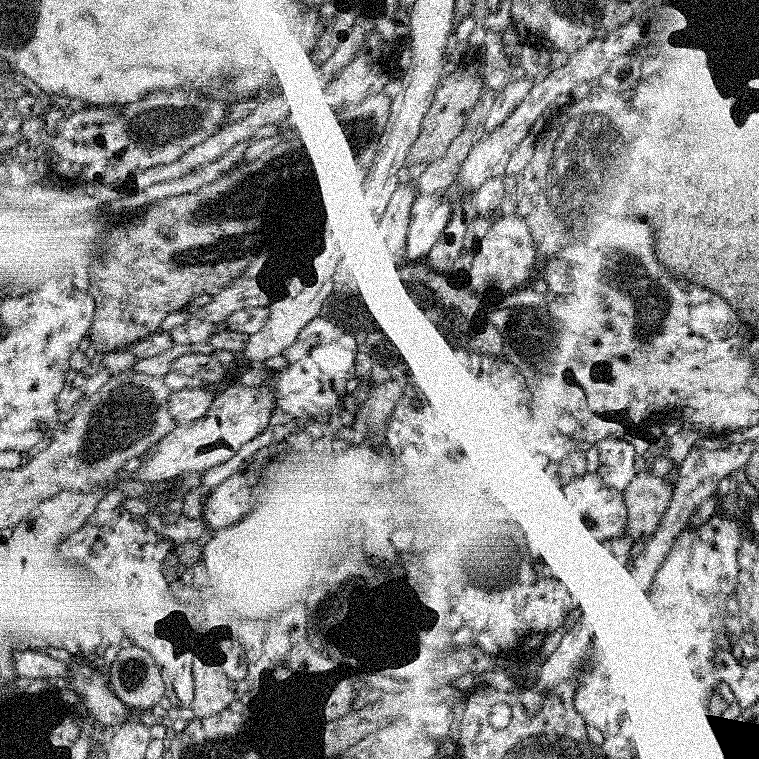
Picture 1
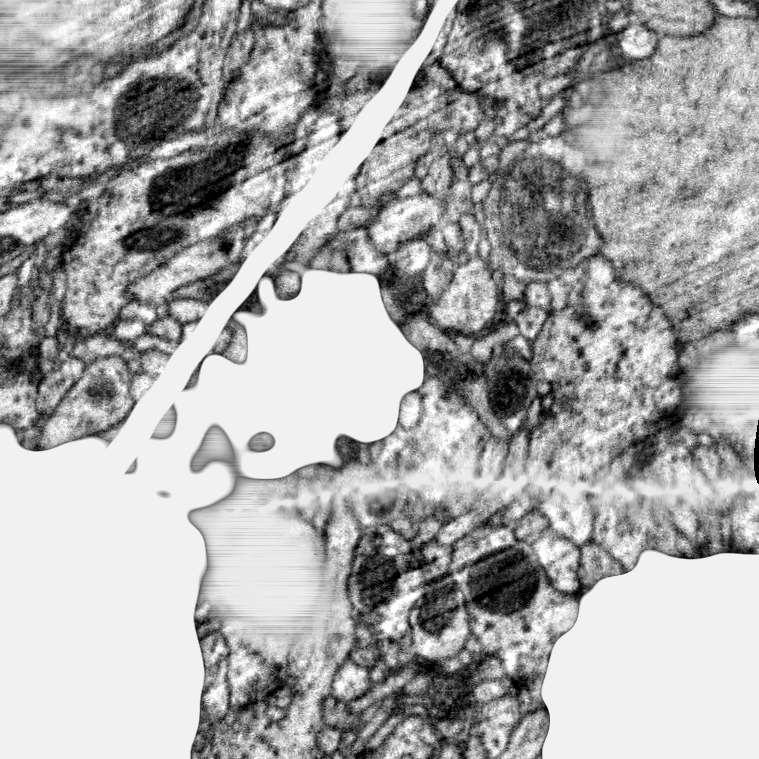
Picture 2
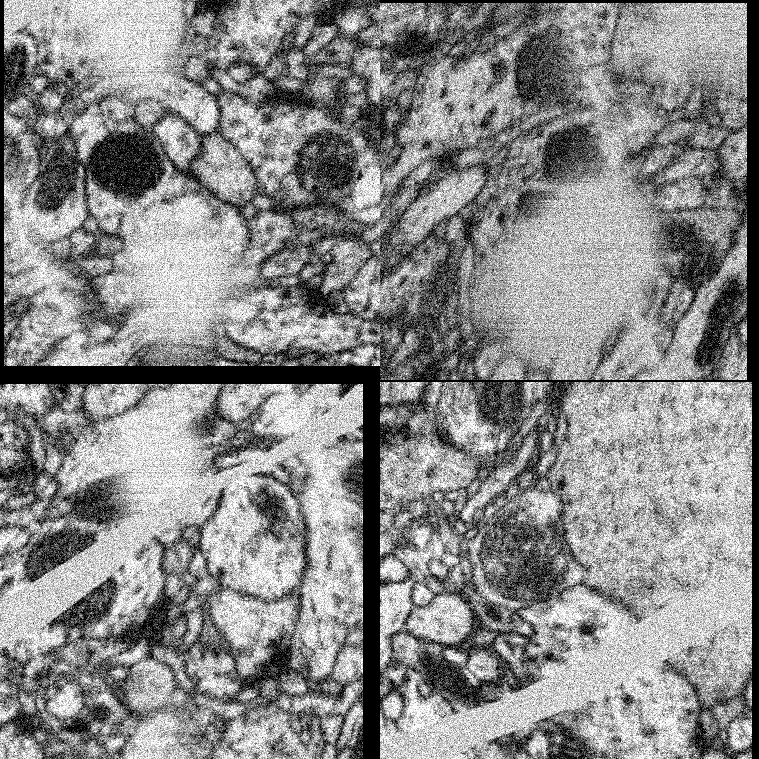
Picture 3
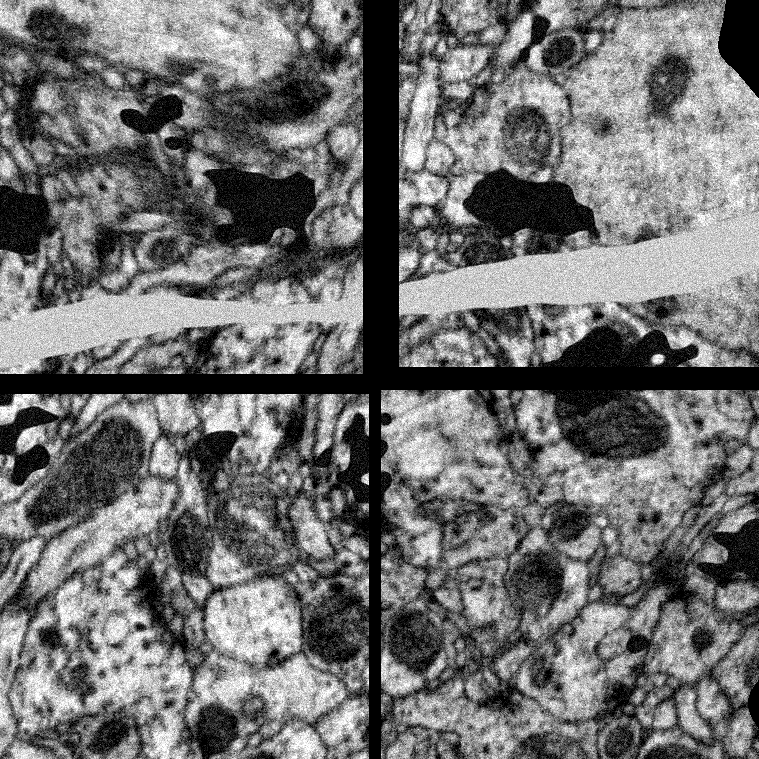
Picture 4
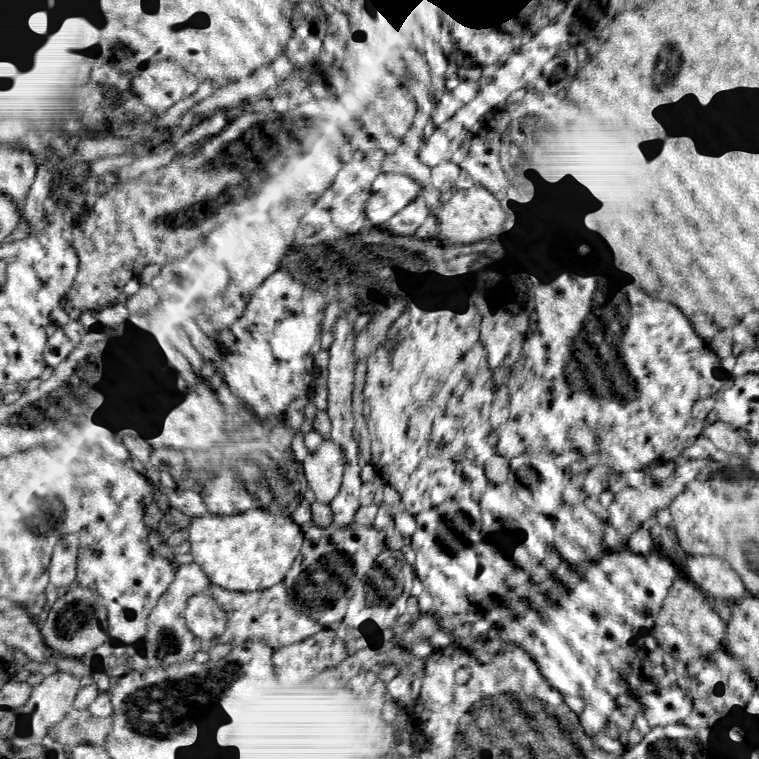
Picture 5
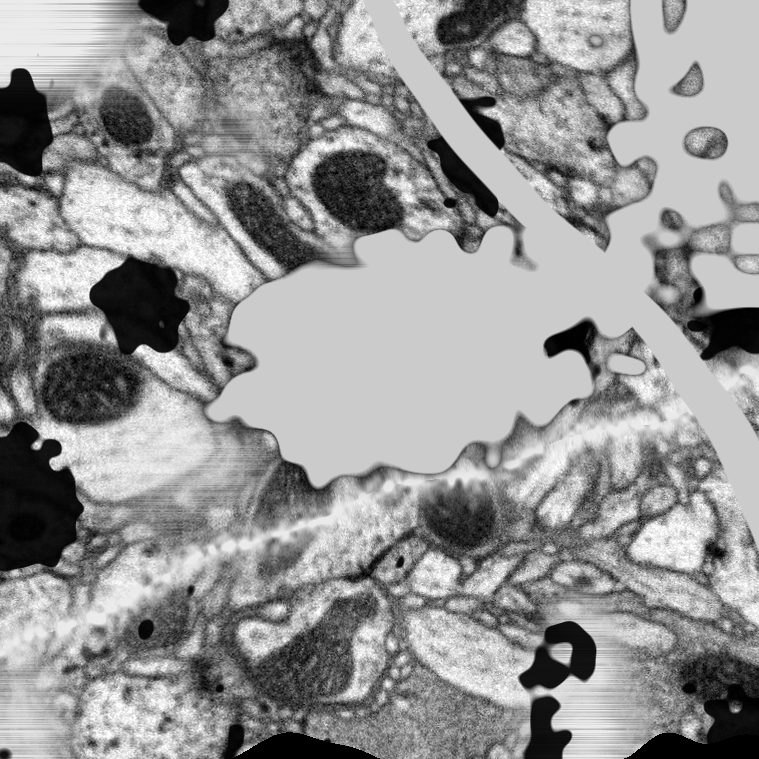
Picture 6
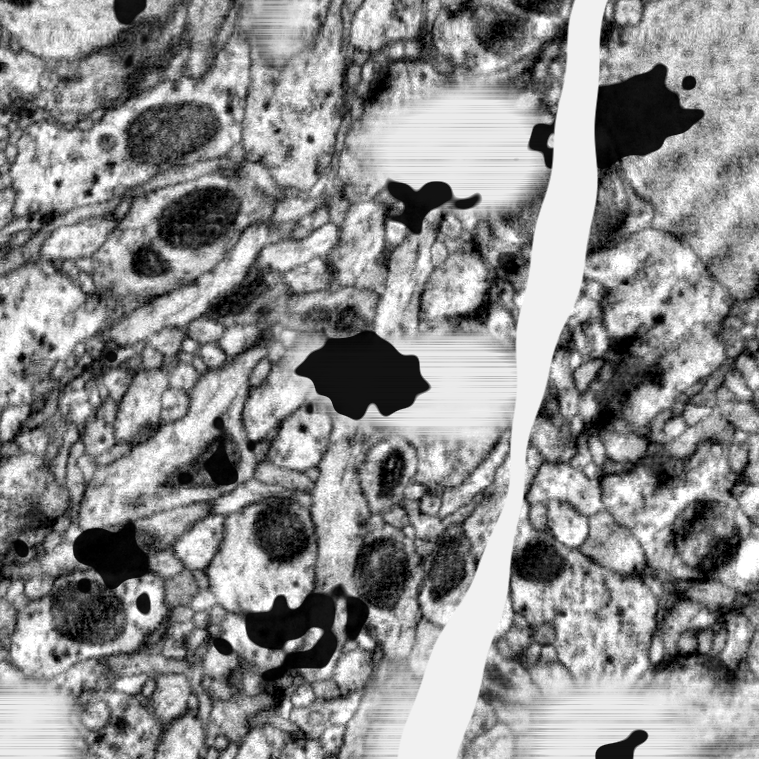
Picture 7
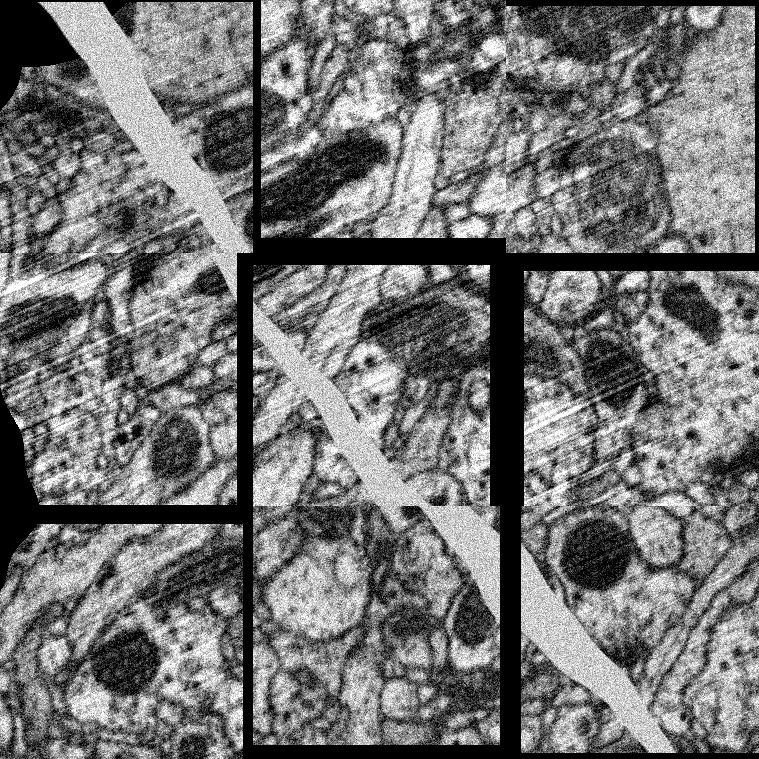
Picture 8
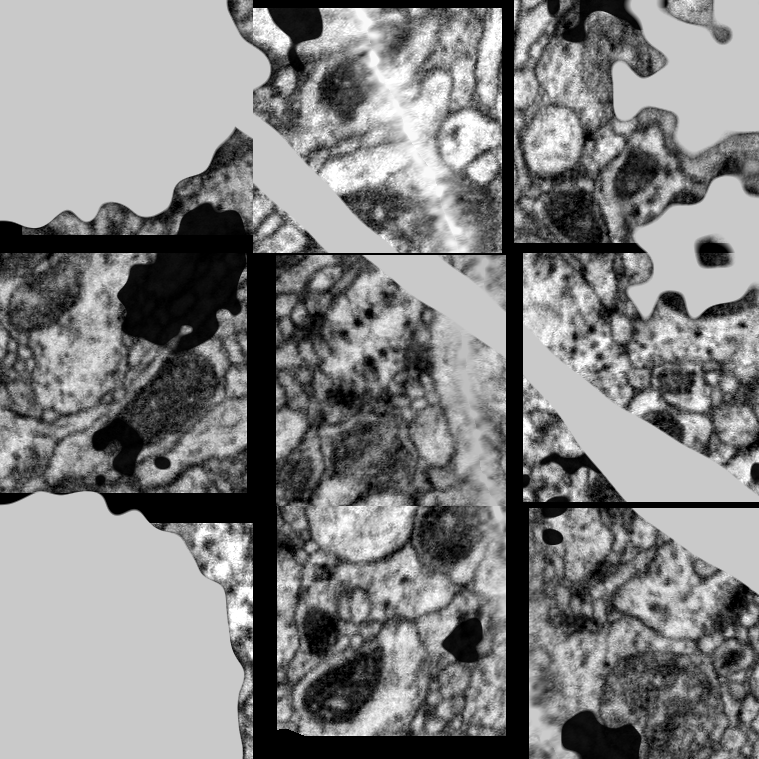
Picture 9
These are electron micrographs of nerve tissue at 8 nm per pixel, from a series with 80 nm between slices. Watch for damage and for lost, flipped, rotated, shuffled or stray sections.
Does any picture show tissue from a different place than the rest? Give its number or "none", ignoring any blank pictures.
6

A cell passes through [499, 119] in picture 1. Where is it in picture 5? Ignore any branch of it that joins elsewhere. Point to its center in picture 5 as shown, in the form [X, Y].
[467, 91]

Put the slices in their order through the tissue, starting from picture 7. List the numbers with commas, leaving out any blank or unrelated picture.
7, 3, 2, 8, 1, 5, 9, 4

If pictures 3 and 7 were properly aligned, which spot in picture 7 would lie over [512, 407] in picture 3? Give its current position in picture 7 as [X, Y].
[514, 37]

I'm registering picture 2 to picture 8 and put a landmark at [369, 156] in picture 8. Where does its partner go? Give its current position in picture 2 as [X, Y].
[270, 149]

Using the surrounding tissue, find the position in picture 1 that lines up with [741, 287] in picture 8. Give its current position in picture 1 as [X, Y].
[687, 264]

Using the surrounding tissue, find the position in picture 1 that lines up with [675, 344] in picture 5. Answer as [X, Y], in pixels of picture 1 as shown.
[724, 332]

